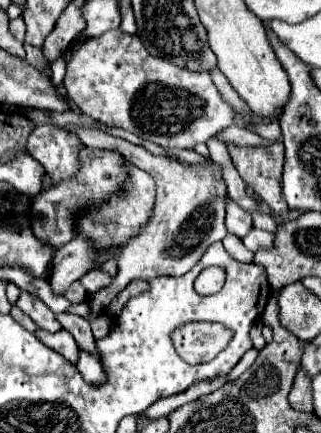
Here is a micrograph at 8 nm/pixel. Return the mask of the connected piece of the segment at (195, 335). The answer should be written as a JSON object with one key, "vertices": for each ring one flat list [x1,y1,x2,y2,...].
{"vertices":[[187,323,173,335,175,349,187,363,211,361,231,339,231,331,219,323]]}

